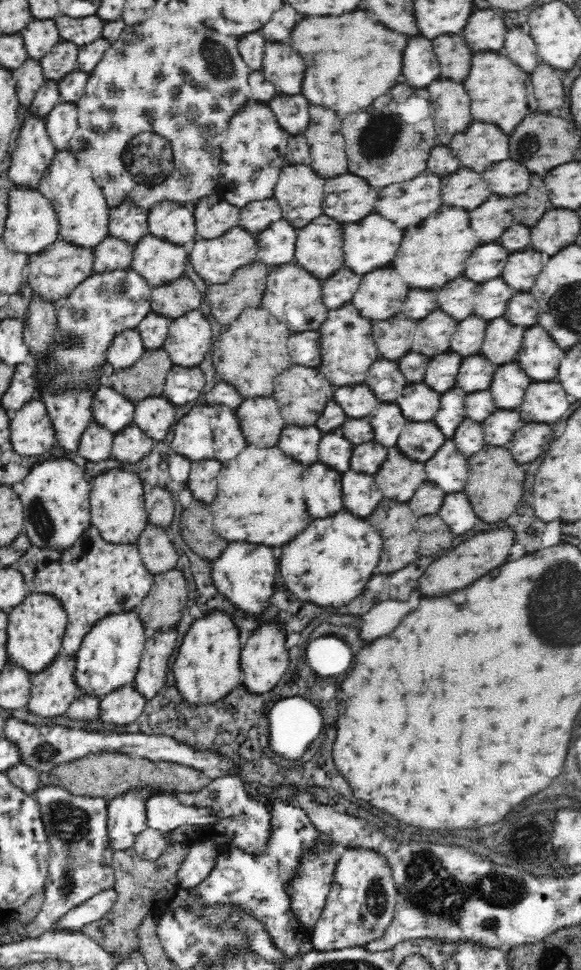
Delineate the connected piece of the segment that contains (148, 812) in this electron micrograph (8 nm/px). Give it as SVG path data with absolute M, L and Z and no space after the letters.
M170 793L151 795L144 799L146 826L166 833L182 824L210 824L214 817L194 805L184 805Z

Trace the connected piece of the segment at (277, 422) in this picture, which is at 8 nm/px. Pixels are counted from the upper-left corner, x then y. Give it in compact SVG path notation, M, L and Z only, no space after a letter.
M250 398L238 408L242 432L250 444L272 448L278 444L280 434L286 426L280 408L274 398Z

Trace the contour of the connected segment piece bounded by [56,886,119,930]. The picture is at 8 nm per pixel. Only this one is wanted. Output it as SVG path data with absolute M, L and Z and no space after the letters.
M108 886L108 888L104 888L96 896L89 898L84 904L65 914L65 917L57 924L56 928L73 928L78 930L78 928L82 928L82 926L86 926L90 922L99 921L115 907L118 897L119 892L116 888Z

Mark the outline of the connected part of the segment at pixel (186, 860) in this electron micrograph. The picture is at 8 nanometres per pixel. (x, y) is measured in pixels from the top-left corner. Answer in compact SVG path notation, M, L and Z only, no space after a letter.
M195 844L187 849L177 870L177 884L188 889L200 884L216 862L218 844Z

